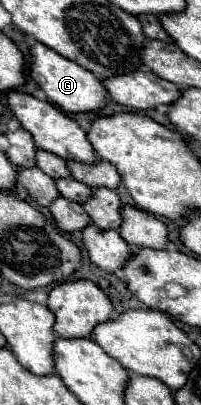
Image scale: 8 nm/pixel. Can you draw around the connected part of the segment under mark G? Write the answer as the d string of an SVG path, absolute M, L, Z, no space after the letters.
M39 41L31 45L31 65L29 65L31 79L45 91L45 95L63 111L81 113L81 111L97 111L101 109L107 99L107 91L99 77L95 77L91 71L83 69L81 65L73 63L71 59L61 57L59 53L53 53L53 49L47 49Z

